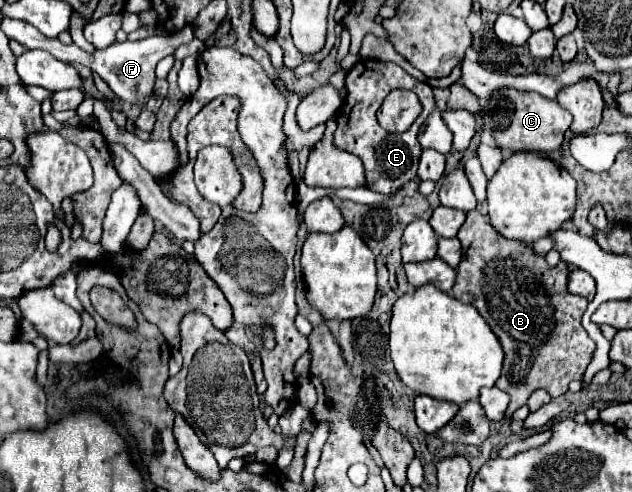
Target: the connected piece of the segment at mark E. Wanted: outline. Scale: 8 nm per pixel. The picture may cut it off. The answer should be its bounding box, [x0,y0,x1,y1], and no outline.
[333,58,435,194]

